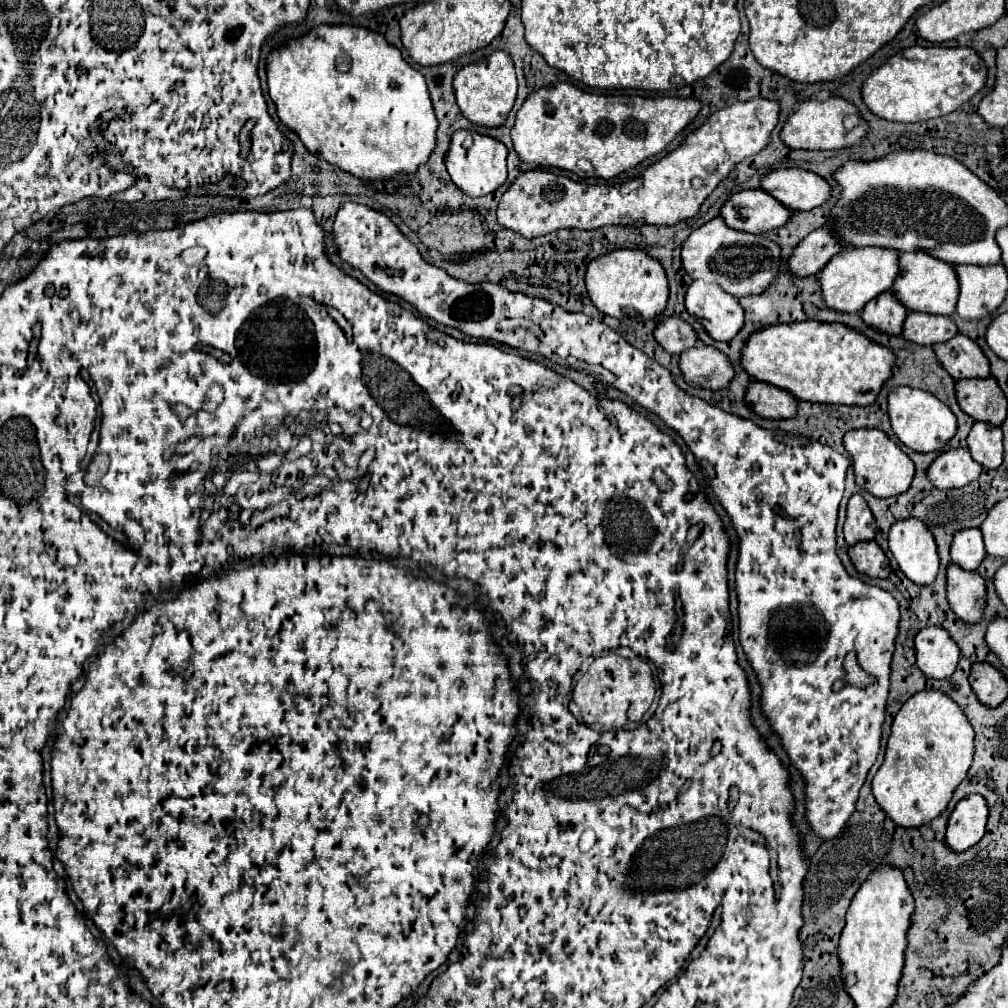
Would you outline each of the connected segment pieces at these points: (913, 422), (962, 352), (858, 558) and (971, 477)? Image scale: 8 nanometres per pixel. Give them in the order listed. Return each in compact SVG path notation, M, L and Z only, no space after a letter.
M908 386L894 388L888 396L888 414L890 414L892 430L898 436L898 440L908 448L912 448L914 452L942 450L948 444L948 440L956 434L958 428L952 410L934 394L918 388L908 388Z
M958 334L948 342L936 344L934 352L954 380L990 376L990 362L984 356L982 348L964 334Z
M862 542L848 548L848 556L860 574L870 578L888 578L890 564L882 548L874 542Z
M968 448L942 452L928 468L928 478L938 490L962 488L980 478L982 466L972 460Z

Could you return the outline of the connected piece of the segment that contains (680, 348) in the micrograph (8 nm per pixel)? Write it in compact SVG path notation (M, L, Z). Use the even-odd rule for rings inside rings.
M676 316L658 322L654 336L660 342L660 346L670 354L682 354L684 350L694 348L700 342L694 328L688 322L678 320Z

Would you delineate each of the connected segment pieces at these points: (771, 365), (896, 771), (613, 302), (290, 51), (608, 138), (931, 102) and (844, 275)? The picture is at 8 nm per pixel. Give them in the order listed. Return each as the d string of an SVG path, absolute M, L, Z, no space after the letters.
M814 320L768 326L752 334L742 352L742 366L754 380L788 388L798 400L846 406L874 404L884 382L892 378L896 360L894 350L846 324Z
M938 690L910 696L892 722L884 764L872 780L880 808L900 826L922 826L946 810L952 792L966 778L974 754L974 730L960 706Z
M616 250L596 258L586 272L586 290L598 310L618 320L632 314L644 320L656 320L664 312L670 294L666 272L660 262L640 250Z
M318 26L304 38L288 42L284 48L278 48L270 54L268 58L268 88L270 88L270 98L274 100L278 108L278 118L294 130L304 146L320 160L334 164L358 178L370 178L370 180L392 180L394 176L410 176L416 174L422 164L428 162L430 154L436 148L436 130L438 130L438 120L434 114L434 106L430 100L430 92L426 86L426 80L420 72L416 72L400 54L400 50L384 40L382 34L366 30L366 28L356 28L356 26Z
M560 82L530 94L516 114L512 128L514 150L522 162L554 166L582 178L616 178L650 156L662 152L688 124L702 102L698 98L642 98L590 94Z
M912 46L896 56L892 56L884 66L874 70L862 86L862 96L866 106L880 118L892 120L892 122L920 122L920 120L932 120L946 116L954 110L958 110L964 102L968 102L976 92L980 92L986 84L986 64L980 58L980 54L968 46Z
M846 246L822 270L820 284L826 306L840 312L860 312L872 298L890 290L898 276L900 252L882 246Z

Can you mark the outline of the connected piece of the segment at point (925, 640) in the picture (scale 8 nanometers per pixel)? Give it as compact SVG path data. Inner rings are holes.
M938 626L922 628L914 638L914 650L918 668L924 672L924 676L934 680L950 678L960 658L956 642Z

